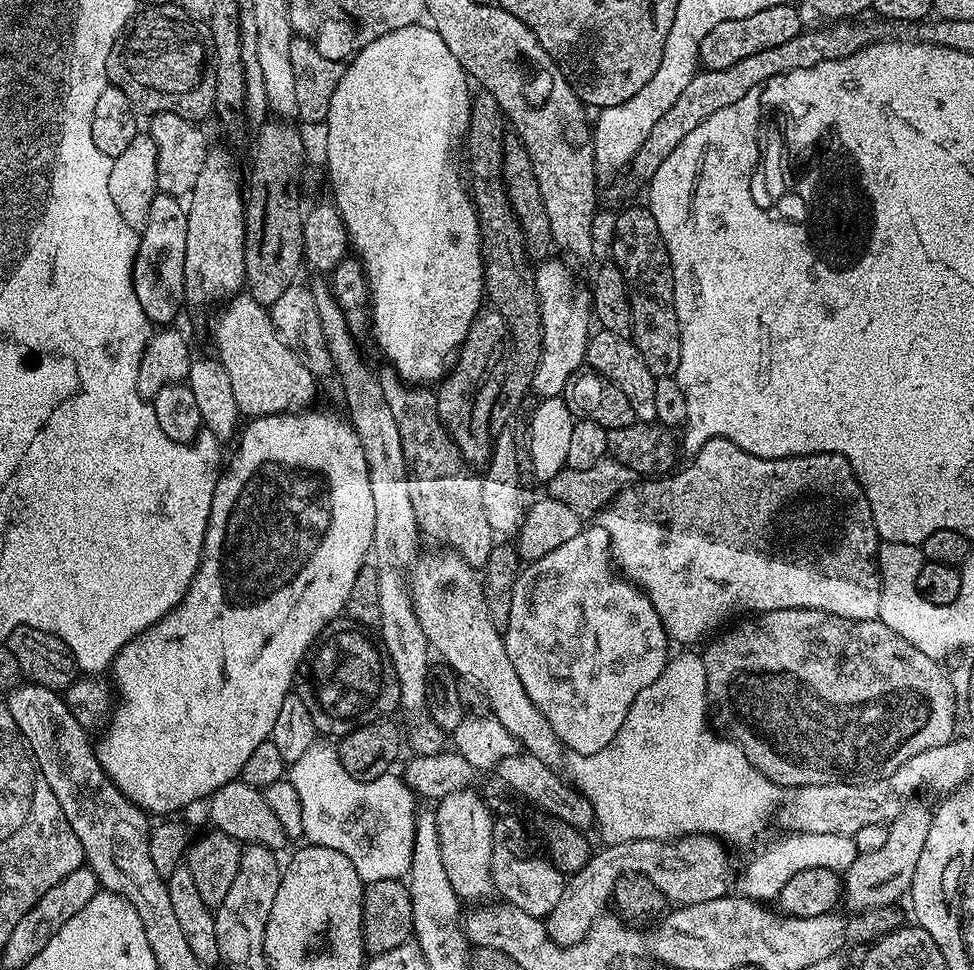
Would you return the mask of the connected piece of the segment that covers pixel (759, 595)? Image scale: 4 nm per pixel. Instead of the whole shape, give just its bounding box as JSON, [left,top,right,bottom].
[598,438,882,646]

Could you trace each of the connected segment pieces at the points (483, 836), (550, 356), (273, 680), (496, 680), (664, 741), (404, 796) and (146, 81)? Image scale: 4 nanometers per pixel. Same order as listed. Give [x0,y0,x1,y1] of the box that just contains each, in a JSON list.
[[434,787,494,902],[532,258,590,397],[95,410,374,814],[410,550,564,768],[566,650,782,845],[286,744,418,885],[108,2,216,122]]

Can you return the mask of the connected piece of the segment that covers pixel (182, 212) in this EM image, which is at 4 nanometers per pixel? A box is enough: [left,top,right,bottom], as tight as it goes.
[132,194,188,326]

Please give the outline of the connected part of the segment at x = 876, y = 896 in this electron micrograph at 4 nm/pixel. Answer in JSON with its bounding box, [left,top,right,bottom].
[842,802,932,910]

